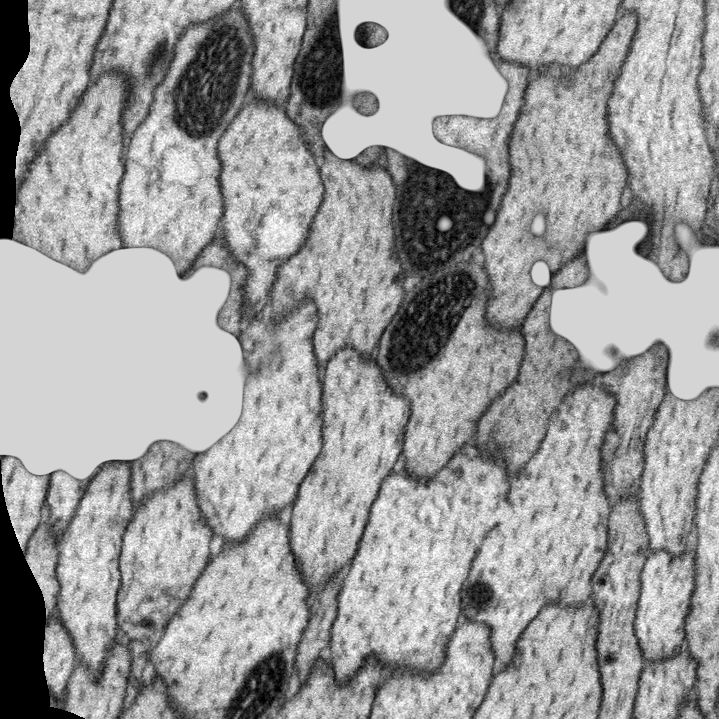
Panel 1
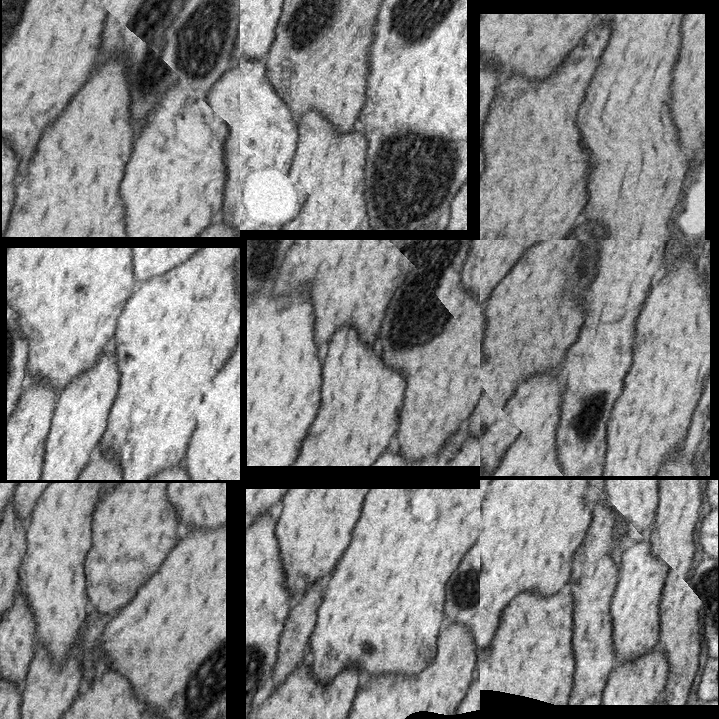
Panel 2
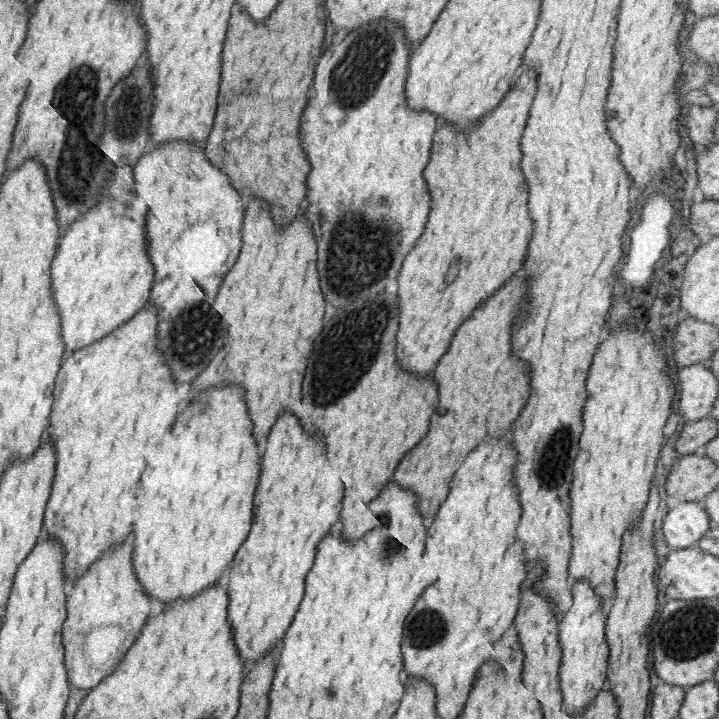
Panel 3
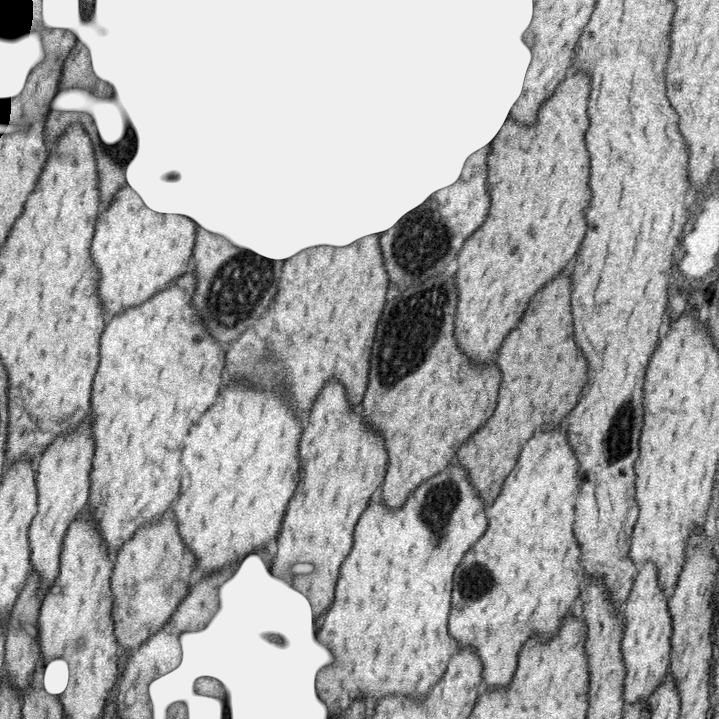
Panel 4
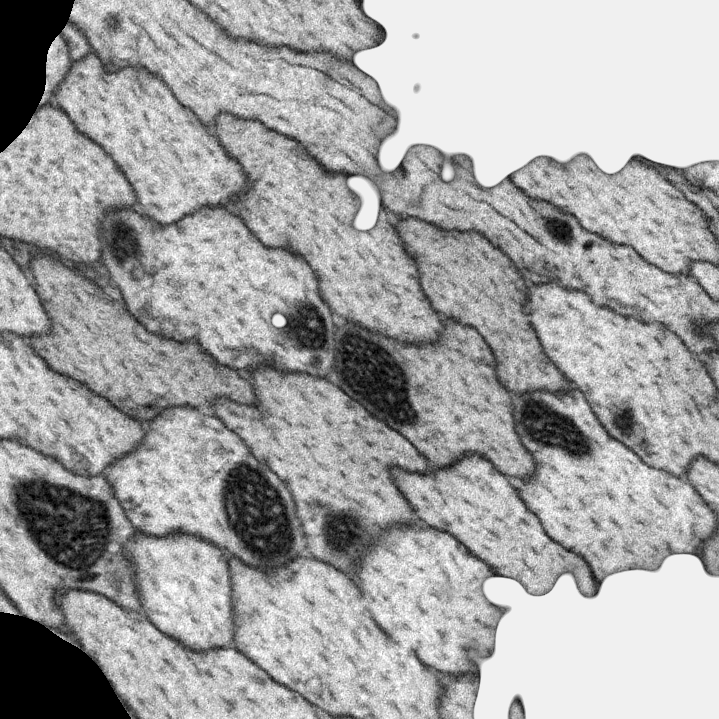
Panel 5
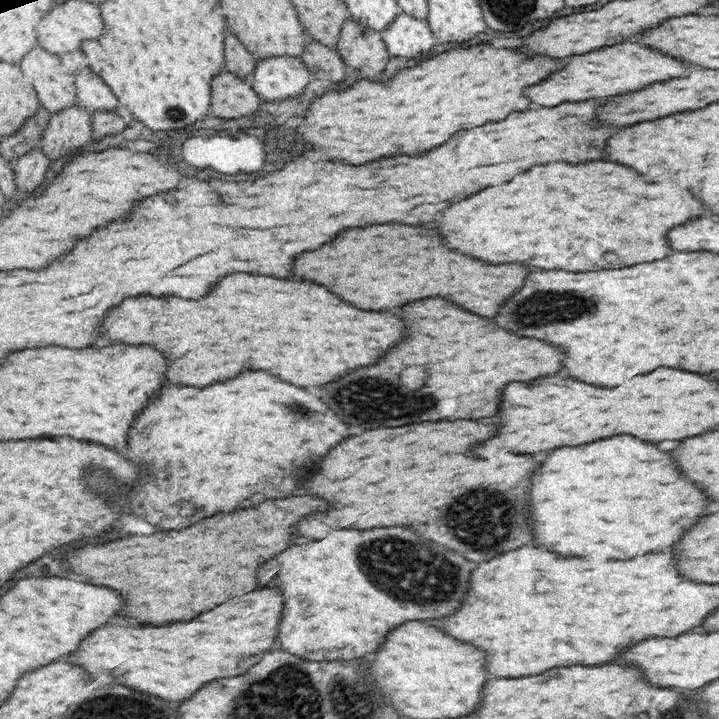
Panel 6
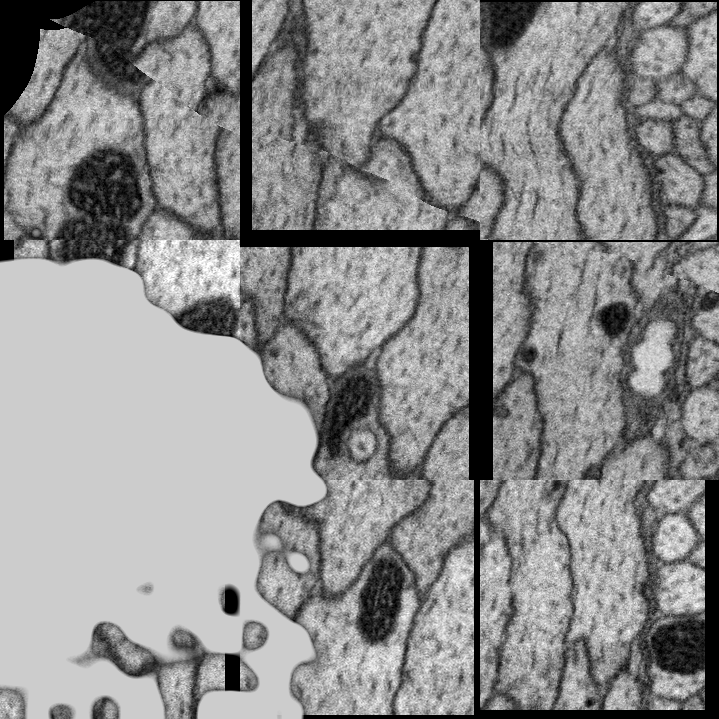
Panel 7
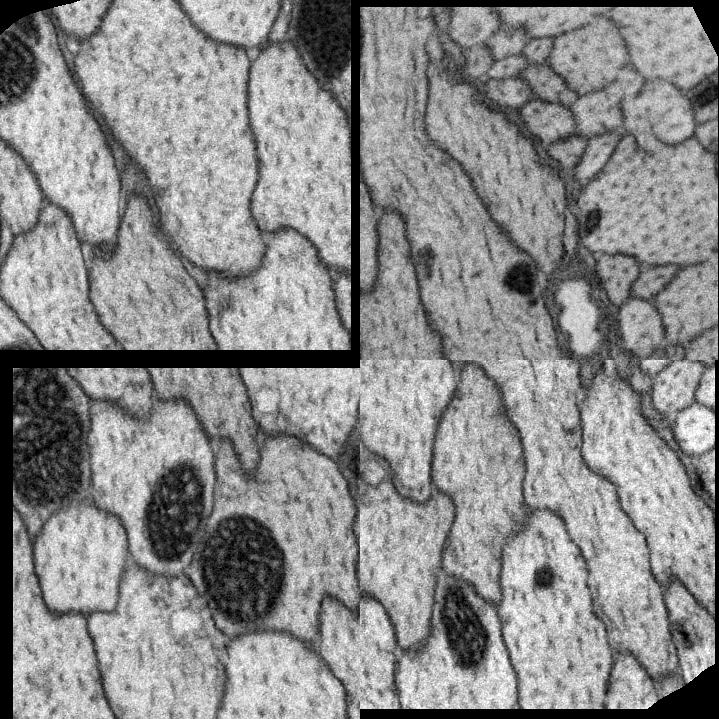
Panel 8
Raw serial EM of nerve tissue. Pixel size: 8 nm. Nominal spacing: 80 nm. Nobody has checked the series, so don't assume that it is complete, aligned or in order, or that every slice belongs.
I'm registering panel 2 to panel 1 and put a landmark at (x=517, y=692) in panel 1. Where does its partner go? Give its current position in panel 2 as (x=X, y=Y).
(x=493, y=663)

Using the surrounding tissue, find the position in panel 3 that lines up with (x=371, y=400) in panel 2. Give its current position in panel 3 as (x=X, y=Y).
(x=316, y=468)

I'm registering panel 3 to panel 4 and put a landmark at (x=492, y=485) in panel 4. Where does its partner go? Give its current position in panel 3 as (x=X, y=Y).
(x=426, y=515)

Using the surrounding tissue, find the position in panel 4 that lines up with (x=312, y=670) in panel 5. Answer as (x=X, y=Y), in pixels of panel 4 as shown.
(x=116, y=411)

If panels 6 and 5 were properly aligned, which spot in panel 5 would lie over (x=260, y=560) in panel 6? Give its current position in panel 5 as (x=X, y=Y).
(x=185, y=412)

